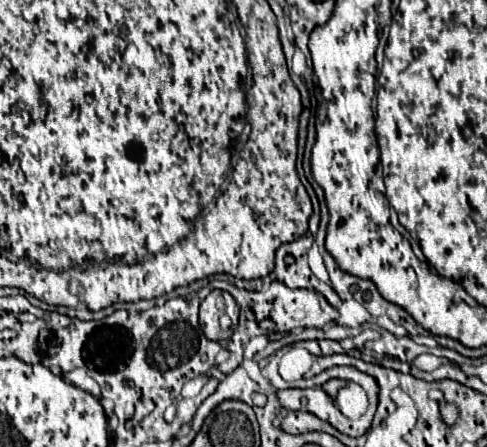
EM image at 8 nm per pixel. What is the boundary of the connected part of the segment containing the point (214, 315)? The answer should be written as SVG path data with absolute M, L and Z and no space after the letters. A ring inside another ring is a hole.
M212 290L200 304L199 324L206 338L210 340L227 340L237 328L240 308L236 300L224 290ZM225 315L232 321L232 328L220 328L220 318Z

